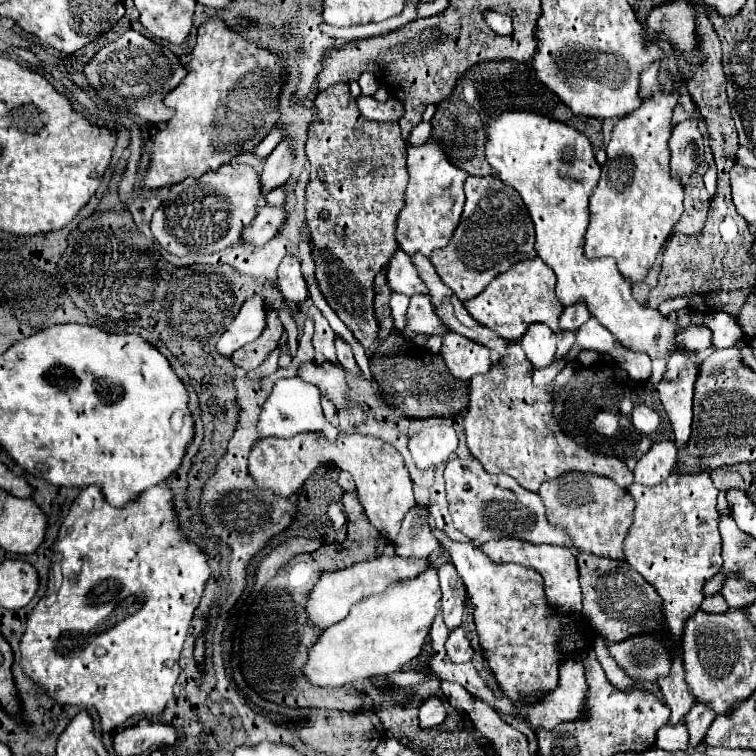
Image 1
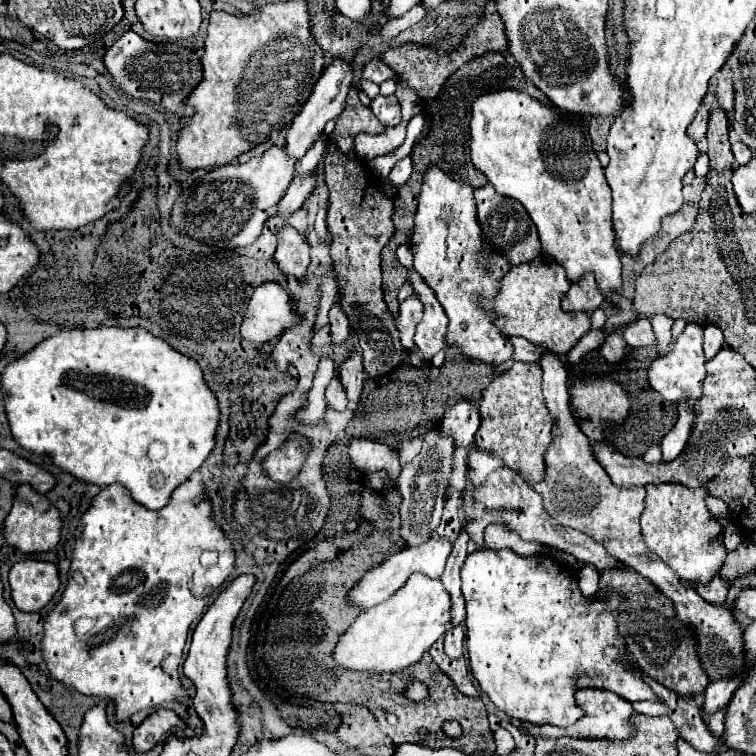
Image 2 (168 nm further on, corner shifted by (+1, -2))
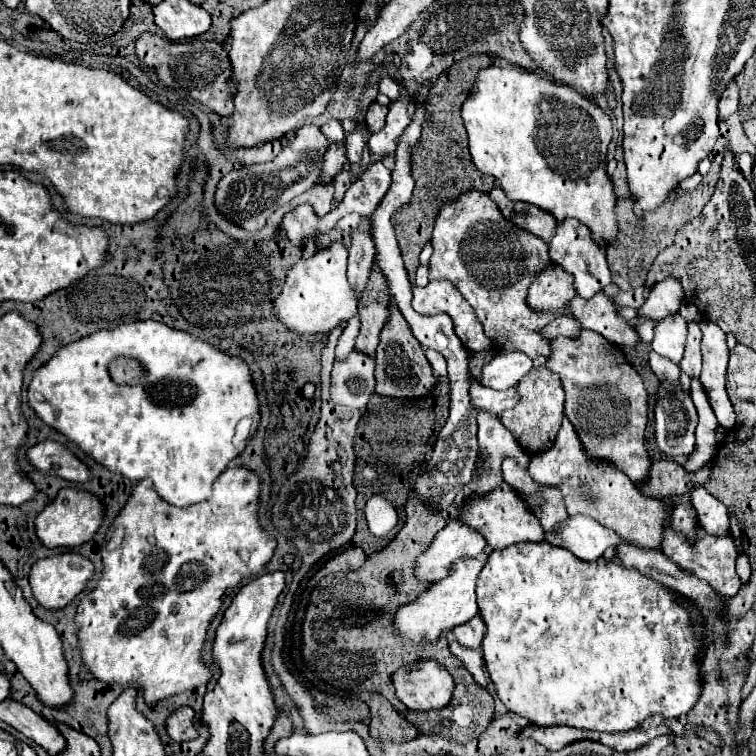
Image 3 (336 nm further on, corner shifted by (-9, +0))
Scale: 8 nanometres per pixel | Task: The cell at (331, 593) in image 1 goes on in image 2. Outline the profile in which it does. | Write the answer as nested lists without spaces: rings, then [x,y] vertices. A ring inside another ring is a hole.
[[[429,537],[425,543],[417,545],[417,547],[407,547],[399,553],[395,553],[393,557],[389,557],[387,561],[383,561],[381,565],[377,565],[375,569],[367,571],[361,581],[349,591],[349,603],[361,607],[361,609],[369,609],[385,599],[389,599],[389,595],[393,595],[397,589],[403,587],[403,583],[409,579],[411,573],[415,571],[421,571],[425,575],[429,575],[431,579],[439,579],[443,569],[445,569],[445,561],[449,559],[451,555],[451,541],[447,537]]]

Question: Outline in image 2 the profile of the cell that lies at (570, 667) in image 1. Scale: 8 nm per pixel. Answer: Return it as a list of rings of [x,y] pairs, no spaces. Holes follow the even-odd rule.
[[[587,689],[577,693],[577,703],[583,707],[585,717],[581,717],[575,725],[571,727],[551,727],[551,725],[529,725],[513,719],[513,725],[519,727],[523,725],[529,735],[533,737],[573,737],[573,739],[631,739],[635,735],[635,723],[631,717],[635,715],[635,709],[631,707],[629,701],[617,697],[611,691],[601,691],[601,689]]]

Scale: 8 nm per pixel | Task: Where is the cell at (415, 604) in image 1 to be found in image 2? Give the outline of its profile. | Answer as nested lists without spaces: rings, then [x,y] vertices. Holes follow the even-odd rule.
[[[413,573],[387,601],[363,611],[341,635],[335,661],[353,671],[401,671],[417,663],[425,651],[447,631],[451,621],[451,595],[439,579]]]

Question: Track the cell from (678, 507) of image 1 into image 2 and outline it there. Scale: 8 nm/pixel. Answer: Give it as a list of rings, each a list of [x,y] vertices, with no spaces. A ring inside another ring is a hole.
[[[677,483],[651,485],[647,489],[645,511],[641,515],[641,529],[645,545],[667,563],[683,581],[689,583],[707,583],[715,577],[725,561],[725,545],[723,545],[723,527],[711,517],[705,497],[705,487],[687,489]]]

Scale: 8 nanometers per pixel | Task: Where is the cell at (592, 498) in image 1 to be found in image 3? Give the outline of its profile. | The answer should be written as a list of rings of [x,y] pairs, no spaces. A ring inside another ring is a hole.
[[[563,417],[563,425],[559,429],[555,445],[547,453],[535,455],[527,471],[537,483],[545,487],[553,485],[561,491],[569,517],[593,517],[603,527],[615,531],[623,541],[641,549],[661,551],[667,505],[657,497],[647,497],[639,493],[635,483],[625,477],[625,473],[617,469],[611,461],[591,457],[567,417]]]

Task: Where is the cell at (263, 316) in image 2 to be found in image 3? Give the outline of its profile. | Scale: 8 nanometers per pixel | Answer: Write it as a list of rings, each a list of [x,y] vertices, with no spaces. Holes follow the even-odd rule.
[[[333,243],[325,251],[317,251],[313,257],[297,261],[285,279],[281,293],[273,301],[273,313],[279,323],[297,335],[327,333],[335,325],[349,321],[357,315],[357,297],[347,283],[347,249],[341,243]]]

